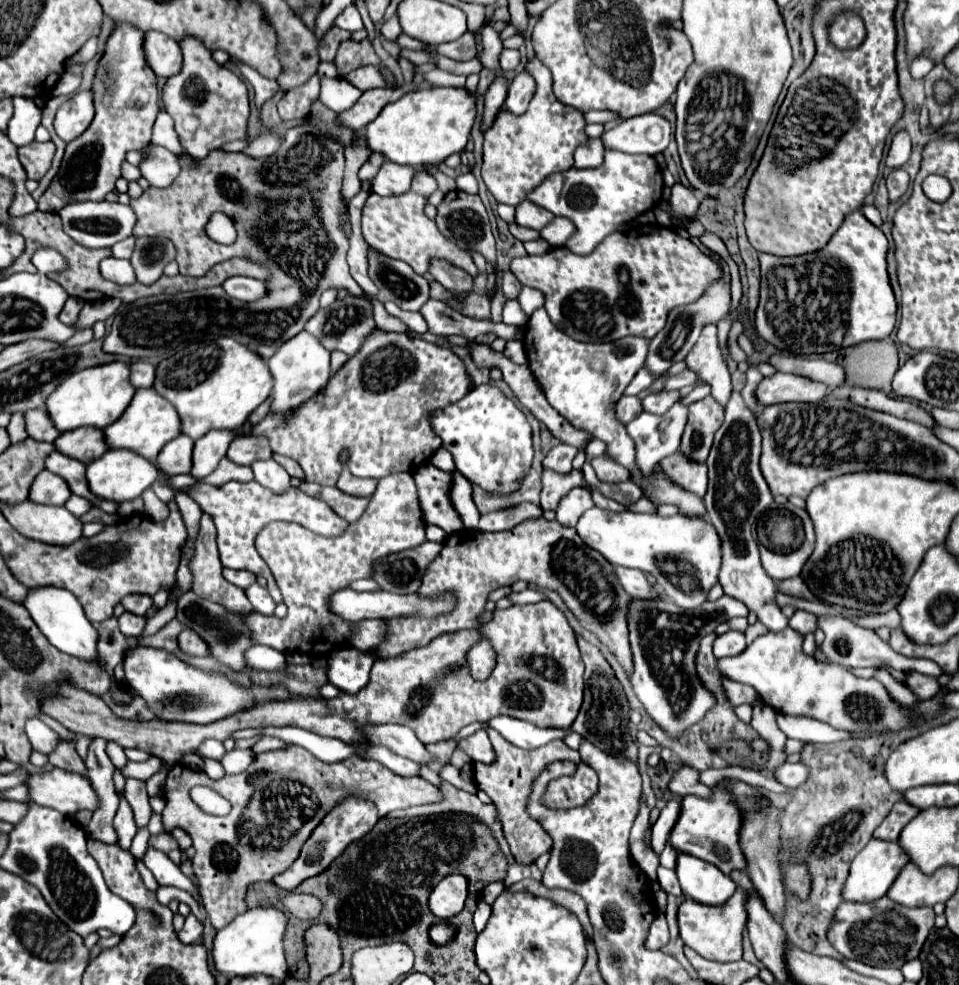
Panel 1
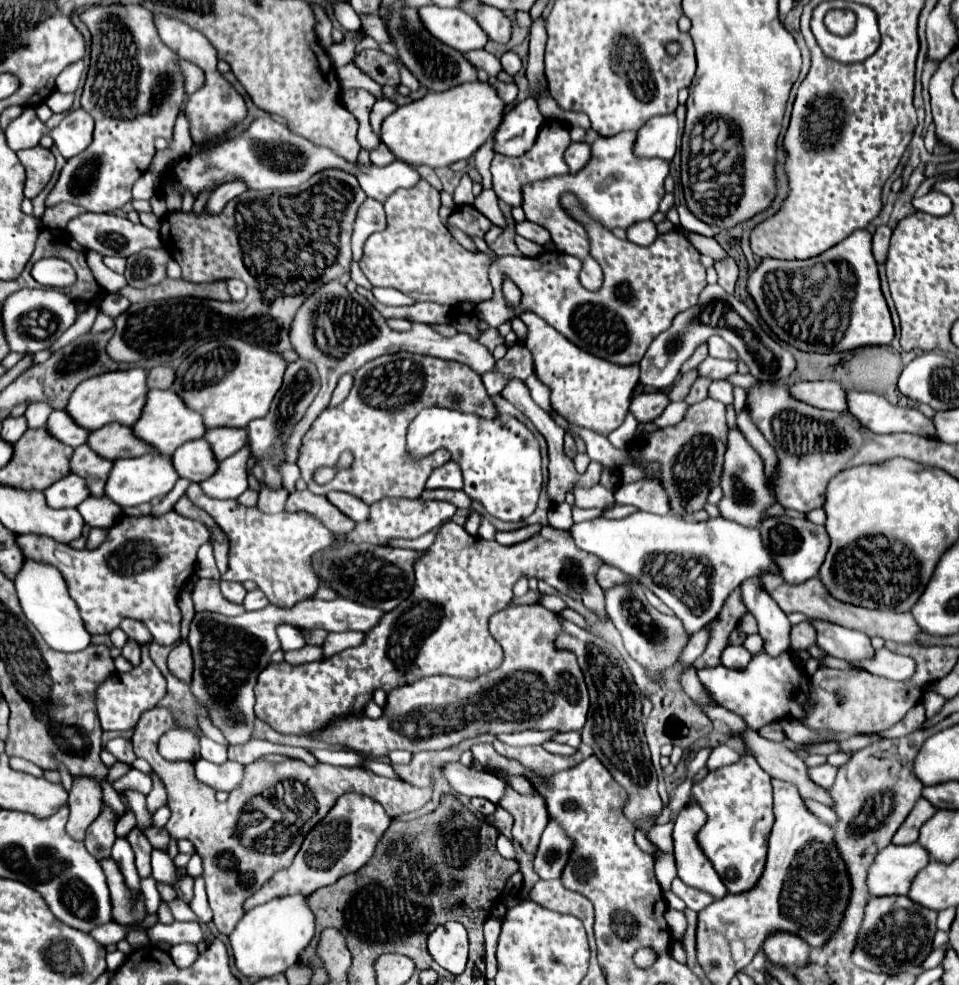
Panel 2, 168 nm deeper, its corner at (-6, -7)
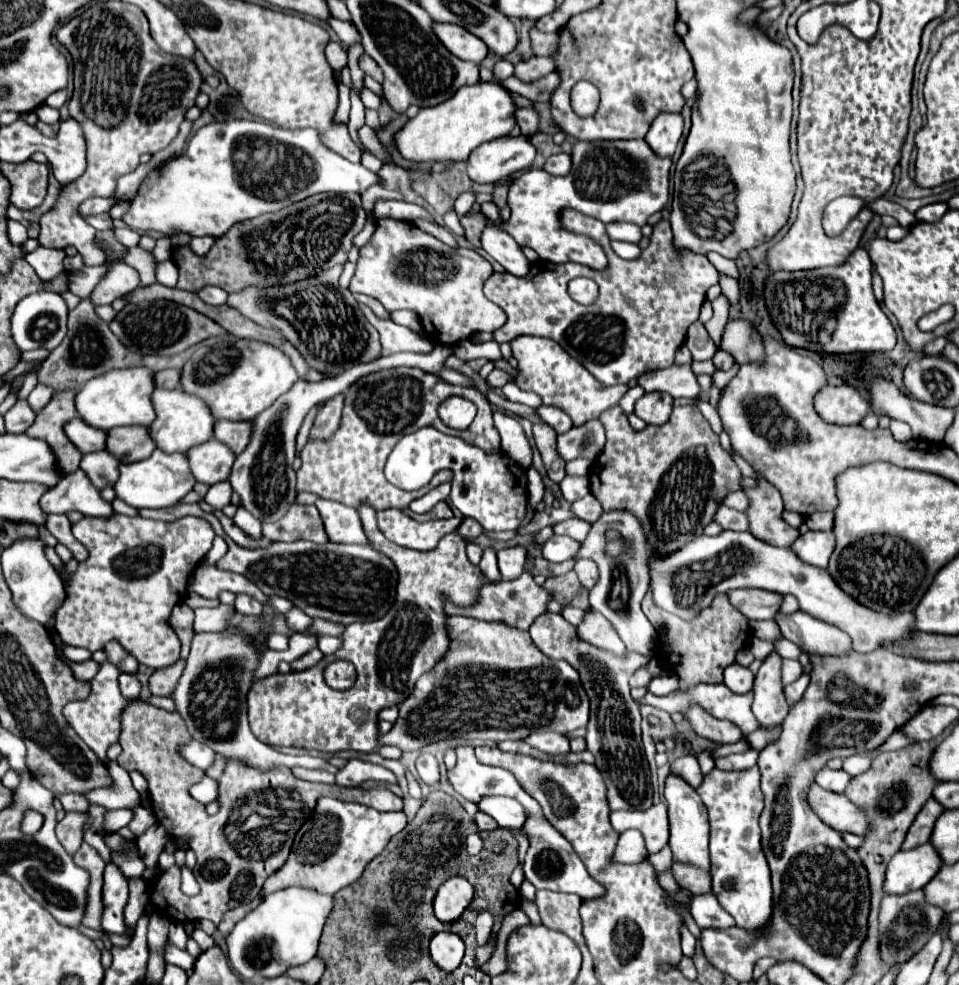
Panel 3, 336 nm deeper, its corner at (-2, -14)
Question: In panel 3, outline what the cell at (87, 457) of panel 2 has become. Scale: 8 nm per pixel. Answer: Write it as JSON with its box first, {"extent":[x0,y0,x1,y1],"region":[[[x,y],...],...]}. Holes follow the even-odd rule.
{"extent":[80,451,120,491],"region":[[[94,451],[94,453],[86,453],[80,461],[80,469],[86,471],[88,479],[92,481],[92,485],[102,491],[104,487],[112,487],[118,479],[118,465],[120,461],[116,457],[112,457],[108,451]]]}

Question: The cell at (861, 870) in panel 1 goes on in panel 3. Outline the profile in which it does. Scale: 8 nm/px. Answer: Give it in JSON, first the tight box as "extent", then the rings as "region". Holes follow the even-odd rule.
{"extent":[882,843,940,895],"region":[[[930,843],[910,851],[898,851],[886,867],[886,883],[882,889],[888,895],[906,895],[922,889],[936,875],[938,867],[940,857]]]}

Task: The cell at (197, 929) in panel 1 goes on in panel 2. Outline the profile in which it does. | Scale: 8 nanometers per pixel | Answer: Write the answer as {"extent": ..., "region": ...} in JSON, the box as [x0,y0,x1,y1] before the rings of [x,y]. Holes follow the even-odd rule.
{"extent":[170,944,198,968],"region":[[[176,944],[170,950],[170,956],[178,968],[188,968],[198,958],[198,948],[192,944]]]}

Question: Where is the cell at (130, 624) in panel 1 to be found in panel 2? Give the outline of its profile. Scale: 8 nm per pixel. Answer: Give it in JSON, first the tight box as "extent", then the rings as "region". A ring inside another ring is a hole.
{"extent":[122,640,140,668],"region":[[[128,640],[126,646],[122,648],[122,656],[136,668],[140,664],[140,648],[138,648],[138,644],[130,644],[130,640]]]}

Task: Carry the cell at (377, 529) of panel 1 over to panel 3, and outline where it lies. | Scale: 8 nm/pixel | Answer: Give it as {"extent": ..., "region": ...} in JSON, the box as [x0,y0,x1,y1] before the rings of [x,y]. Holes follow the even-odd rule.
{"extent":[376,509,462,551],"region":[[[390,509],[378,511],[376,519],[378,519],[378,529],[384,533],[386,539],[394,541],[400,547],[410,547],[410,549],[418,549],[418,551],[434,549],[438,545],[438,541],[446,533],[452,533],[462,521],[460,517],[452,517],[452,519],[432,519],[432,521],[426,521],[426,523],[418,523],[412,517],[408,517],[404,511],[390,511]]]}

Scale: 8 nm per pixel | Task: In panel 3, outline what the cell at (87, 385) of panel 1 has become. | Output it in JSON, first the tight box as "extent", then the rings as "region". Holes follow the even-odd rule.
{"extent":[76,367,154,431],"region":[[[132,367],[132,369],[114,369],[106,375],[90,379],[78,393],[76,393],[76,411],[82,421],[88,425],[110,431],[118,425],[144,425],[148,427],[154,421],[154,409],[150,395],[154,391],[152,373],[146,367]]]}

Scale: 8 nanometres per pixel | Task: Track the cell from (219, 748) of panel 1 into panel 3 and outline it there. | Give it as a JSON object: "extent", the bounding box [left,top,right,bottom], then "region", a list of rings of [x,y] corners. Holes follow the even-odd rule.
{"extent":[182,741,216,771],"region":[[[198,741],[182,745],[182,755],[186,761],[190,761],[192,765],[196,765],[204,771],[214,765],[214,757],[216,757],[216,753],[210,747],[206,747],[204,743],[198,743]]]}

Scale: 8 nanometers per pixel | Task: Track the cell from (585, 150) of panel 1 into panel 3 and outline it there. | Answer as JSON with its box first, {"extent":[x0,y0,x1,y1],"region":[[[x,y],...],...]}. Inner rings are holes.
{"extent":[544,153,570,175],"region":[[[558,153],[558,155],[552,155],[546,165],[544,165],[544,171],[552,173],[552,175],[568,175],[570,173],[570,153]]]}

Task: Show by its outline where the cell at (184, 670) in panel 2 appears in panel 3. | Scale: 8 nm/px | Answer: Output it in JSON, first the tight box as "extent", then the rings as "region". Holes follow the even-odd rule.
{"extent":[150,659,184,695],"region":[[[178,659],[178,663],[158,669],[154,671],[154,675],[150,677],[150,691],[152,695],[170,695],[174,691],[174,687],[178,685],[178,679],[182,677],[184,671],[184,661]]]}

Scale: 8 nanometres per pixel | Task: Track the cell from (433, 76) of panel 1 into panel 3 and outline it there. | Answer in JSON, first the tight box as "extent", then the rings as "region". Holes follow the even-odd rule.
{"extent":[360,88,382,110],"region":[[[367,88],[362,90],[360,98],[366,109],[377,110],[382,104],[380,98]]]}

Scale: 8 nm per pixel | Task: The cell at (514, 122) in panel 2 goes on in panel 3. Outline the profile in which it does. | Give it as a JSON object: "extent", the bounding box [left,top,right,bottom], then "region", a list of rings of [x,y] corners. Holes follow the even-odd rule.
{"extent":[468,135,536,183],"region":[[[506,135],[504,139],[494,139],[490,143],[482,143],[482,147],[476,147],[476,151],[468,159],[468,175],[470,179],[478,183],[498,183],[504,177],[512,175],[514,171],[528,169],[536,157],[536,149],[532,145],[530,135]]]}

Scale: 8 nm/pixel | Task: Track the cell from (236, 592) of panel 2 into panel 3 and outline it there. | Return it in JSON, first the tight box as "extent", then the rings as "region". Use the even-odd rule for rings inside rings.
{"extent":[194,605,234,631],"region":[[[218,605],[214,609],[196,609],[196,619],[194,619],[194,631],[224,631],[234,617],[234,607]]]}

